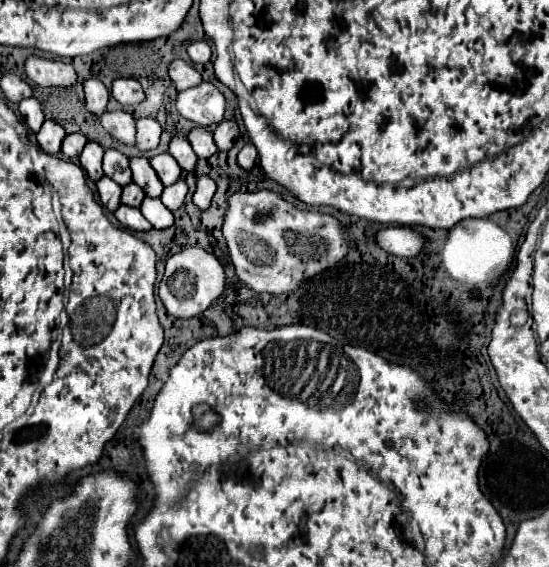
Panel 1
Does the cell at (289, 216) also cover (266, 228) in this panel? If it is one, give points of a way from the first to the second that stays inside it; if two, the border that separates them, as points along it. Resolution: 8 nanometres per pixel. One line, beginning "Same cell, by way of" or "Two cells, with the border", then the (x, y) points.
Same cell, by way of (279, 224)

